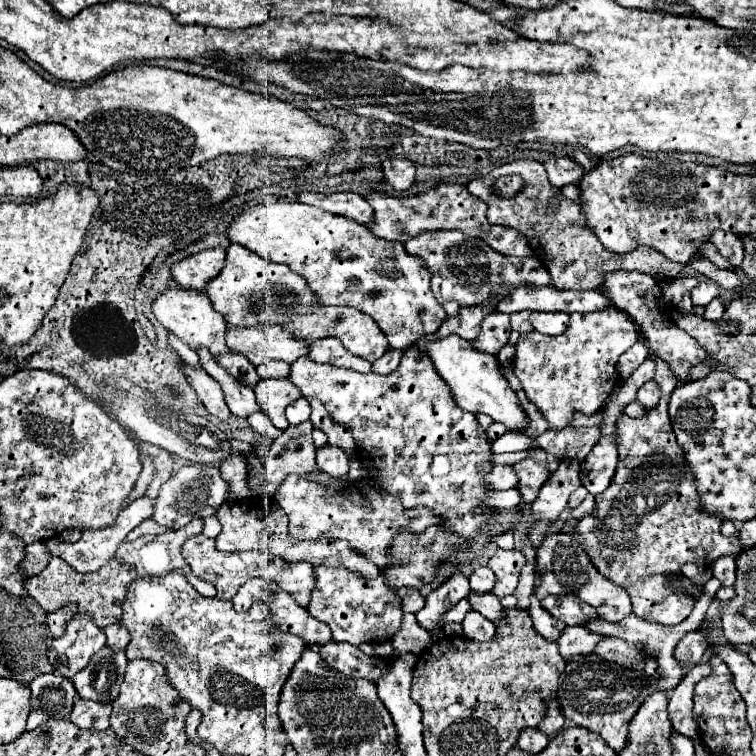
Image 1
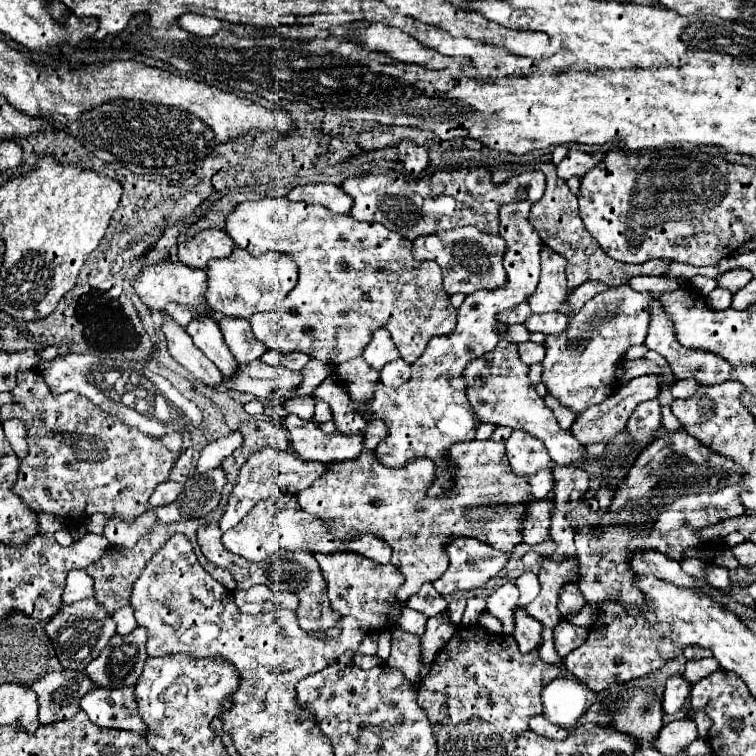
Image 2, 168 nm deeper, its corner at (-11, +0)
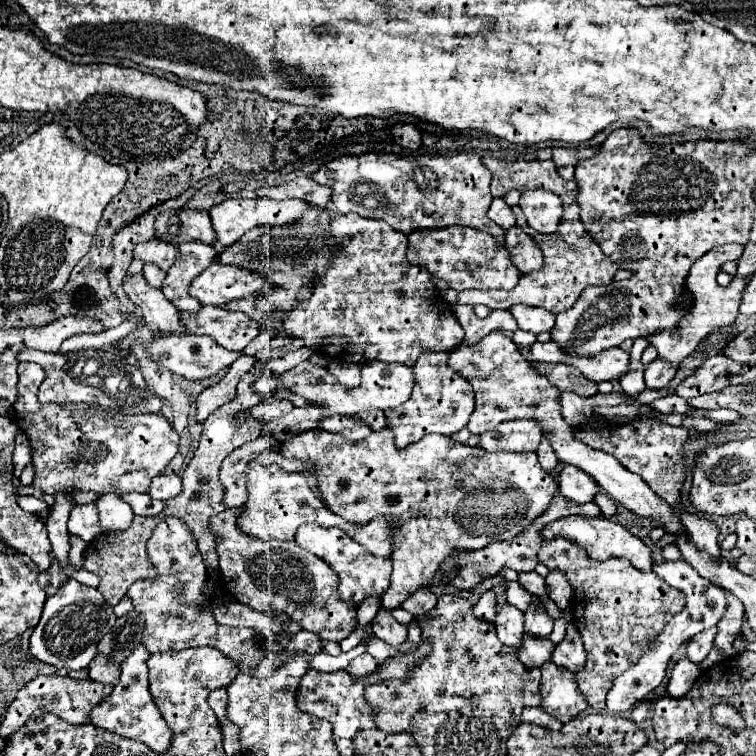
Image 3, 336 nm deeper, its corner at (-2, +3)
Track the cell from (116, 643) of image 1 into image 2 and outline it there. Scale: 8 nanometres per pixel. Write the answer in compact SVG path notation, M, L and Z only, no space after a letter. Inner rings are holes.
M129 606L119 608L119 610L113 614L113 620L115 620L115 624L117 624L117 632L119 632L119 634L129 634L131 630L137 628L133 610L131 610Z

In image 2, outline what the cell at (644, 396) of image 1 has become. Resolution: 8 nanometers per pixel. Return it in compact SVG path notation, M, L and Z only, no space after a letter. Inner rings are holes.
M693 378L691 380L677 380L671 388L671 394L675 398L691 398L697 392L697 388L699 388L699 384Z

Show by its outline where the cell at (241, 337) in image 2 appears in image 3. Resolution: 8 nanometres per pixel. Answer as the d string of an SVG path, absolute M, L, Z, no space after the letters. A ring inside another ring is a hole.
M204 305L196 315L180 313L180 319L188 333L210 335L228 351L242 351L258 335L256 321L250 321L244 313L232 313L222 307Z

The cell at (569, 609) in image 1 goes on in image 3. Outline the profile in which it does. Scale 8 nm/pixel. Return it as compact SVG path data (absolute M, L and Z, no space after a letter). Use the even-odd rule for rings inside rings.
M530 571L530 573L520 573L520 585L528 591L528 593L532 593L532 595L536 595L536 597L548 597L548 593L550 593L550 589L546 587L546 581L544 581L544 577L540 577L536 571Z

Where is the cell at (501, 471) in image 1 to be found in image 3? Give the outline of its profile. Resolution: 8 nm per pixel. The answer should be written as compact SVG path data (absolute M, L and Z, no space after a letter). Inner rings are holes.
M512 419L480 435L480 447L486 451L536 451L542 431L532 419Z

